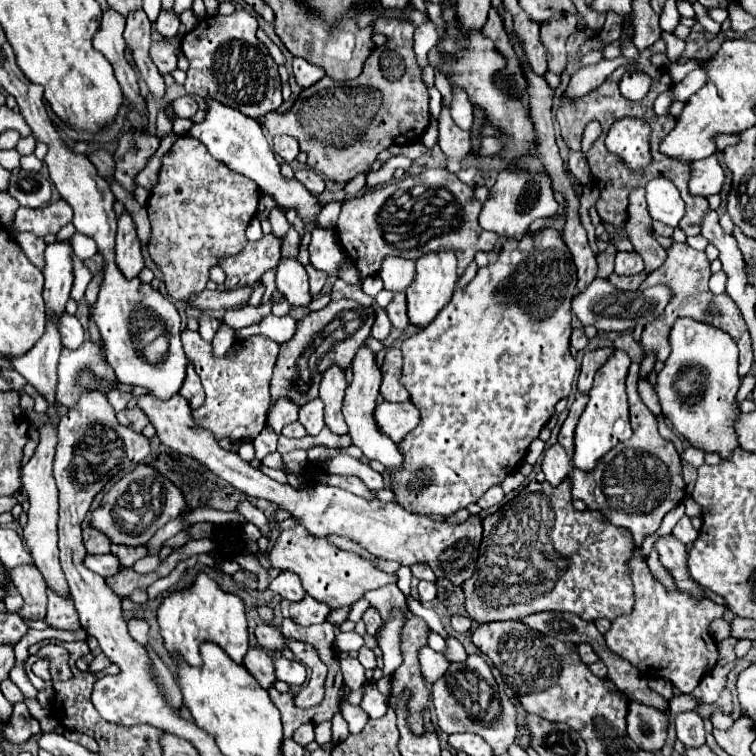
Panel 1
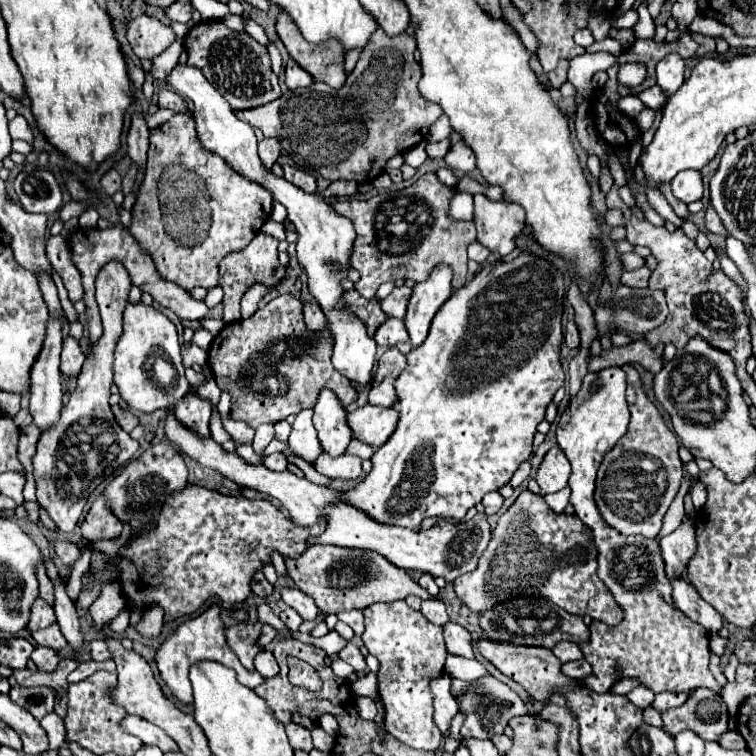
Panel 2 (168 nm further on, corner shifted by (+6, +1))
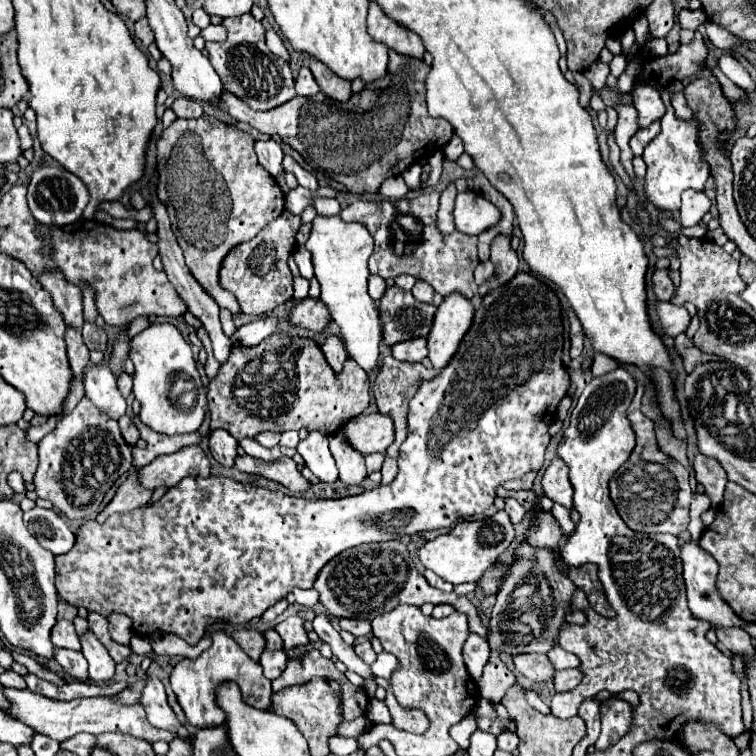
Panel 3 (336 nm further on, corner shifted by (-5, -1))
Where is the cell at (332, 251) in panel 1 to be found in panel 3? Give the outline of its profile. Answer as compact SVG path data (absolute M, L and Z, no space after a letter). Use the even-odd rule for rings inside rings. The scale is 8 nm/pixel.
M371 274L368 279L369 296L371 296L373 300L381 300L381 296L385 294L385 290L387 290L385 280L383 280L381 276L377 276L377 274Z

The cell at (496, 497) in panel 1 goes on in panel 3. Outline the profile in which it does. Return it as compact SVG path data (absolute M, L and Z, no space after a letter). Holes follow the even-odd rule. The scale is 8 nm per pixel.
M507 498L505 510L507 510L507 514L509 514L509 518L511 518L513 524L519 524L525 518L525 508L517 500L513 500L513 498Z

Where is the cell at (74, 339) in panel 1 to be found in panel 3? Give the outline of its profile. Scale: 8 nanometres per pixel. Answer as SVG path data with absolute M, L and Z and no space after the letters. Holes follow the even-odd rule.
M91 364L85 372L85 396L109 418L119 420L125 410L127 403L125 398L121 396L119 388L117 388L117 380L113 376L113 372L105 366L105 364Z

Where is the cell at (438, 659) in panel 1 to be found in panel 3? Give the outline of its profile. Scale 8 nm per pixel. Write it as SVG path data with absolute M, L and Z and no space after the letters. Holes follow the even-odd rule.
M469 714L469 716L465 716L459 724L451 726L449 734L451 734L451 738L461 746L461 750L467 750L469 736L475 732L475 728L477 728L477 724L475 724L475 716Z

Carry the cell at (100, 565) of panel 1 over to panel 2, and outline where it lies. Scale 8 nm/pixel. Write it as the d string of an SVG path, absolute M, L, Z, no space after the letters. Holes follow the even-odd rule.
M54 540L54 546L56 546L56 554L58 558L66 564L66 566L74 566L76 560L82 556L82 550L72 544L72 542L66 542L66 540Z

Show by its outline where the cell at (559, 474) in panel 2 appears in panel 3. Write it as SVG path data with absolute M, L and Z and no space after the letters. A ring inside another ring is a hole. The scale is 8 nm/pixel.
M555 458L545 470L541 484L547 498L551 498L553 502L565 508L573 508L573 488L571 488L567 472L569 472L567 464L561 458Z

